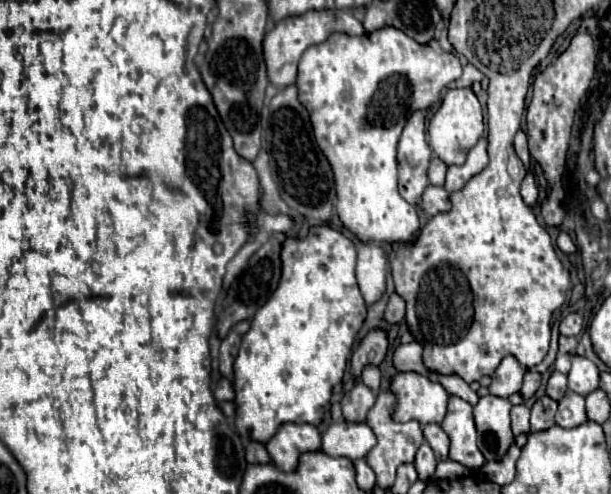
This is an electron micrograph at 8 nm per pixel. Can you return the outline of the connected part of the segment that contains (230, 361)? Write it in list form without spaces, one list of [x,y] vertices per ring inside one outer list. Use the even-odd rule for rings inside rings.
[[[240,321],[238,325],[234,325],[230,329],[230,333],[222,339],[222,345],[220,345],[220,373],[226,377],[226,379],[234,379],[234,359],[238,355],[238,347],[240,347],[240,341],[242,341],[242,335],[250,329],[250,321]]]

